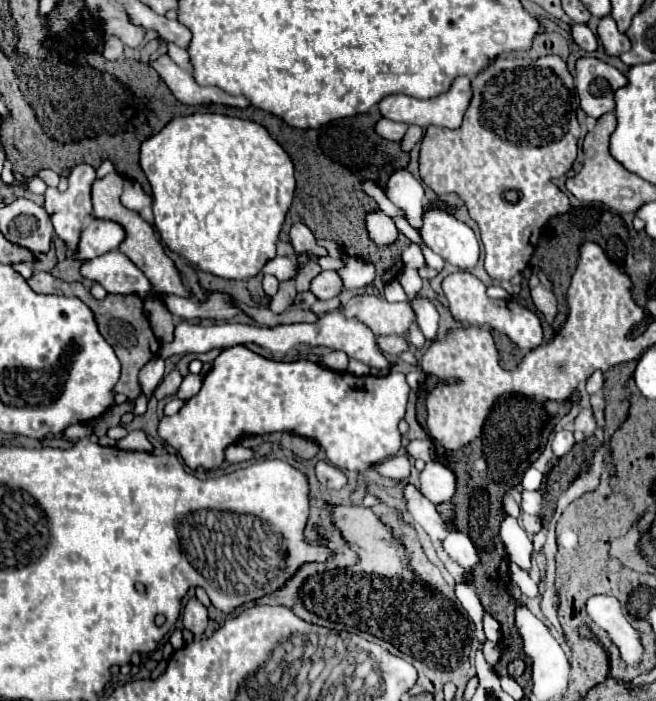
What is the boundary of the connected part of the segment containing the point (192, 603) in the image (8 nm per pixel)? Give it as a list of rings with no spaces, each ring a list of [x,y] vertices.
[[[196,596],[188,600],[188,604],[184,608],[184,614],[182,614],[182,622],[184,622],[184,628],[188,628],[194,636],[202,636],[202,632],[206,630],[208,612]]]

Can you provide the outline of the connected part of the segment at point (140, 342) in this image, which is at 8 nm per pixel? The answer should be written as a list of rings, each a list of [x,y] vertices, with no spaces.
[[[36,272],[32,274],[28,280],[30,288],[38,294],[64,294],[64,296],[76,296],[80,298],[92,312],[94,312],[94,318],[96,318],[96,324],[98,324],[98,330],[100,334],[104,336],[104,340],[114,348],[116,356],[120,358],[122,362],[122,374],[120,374],[120,380],[118,384],[114,386],[114,394],[116,392],[122,392],[126,394],[130,400],[134,400],[138,394],[140,394],[140,384],[138,384],[138,372],[140,368],[158,356],[158,350],[160,350],[160,342],[154,338],[154,332],[150,328],[150,322],[144,314],[144,308],[142,308],[142,300],[138,300],[136,296],[114,296],[114,294],[108,294],[104,300],[96,300],[90,290],[86,290],[80,282],[74,282],[74,284],[66,284],[58,278],[54,278],[52,274],[48,272]]]

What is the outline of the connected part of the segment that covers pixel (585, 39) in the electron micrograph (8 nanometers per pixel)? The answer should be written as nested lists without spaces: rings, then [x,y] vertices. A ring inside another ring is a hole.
[[[572,24],[572,26],[570,26],[570,34],[572,34],[574,42],[576,42],[580,48],[584,48],[584,50],[588,50],[588,52],[594,52],[594,50],[596,50],[596,46],[598,46],[596,36],[592,34],[592,30],[590,30],[586,24]]]

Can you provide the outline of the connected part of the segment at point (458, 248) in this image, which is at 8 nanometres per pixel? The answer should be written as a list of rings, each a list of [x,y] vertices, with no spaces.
[[[430,206],[422,214],[420,234],[428,246],[440,254],[448,264],[468,270],[476,266],[480,256],[480,246],[476,234],[468,224],[454,218],[442,208]]]

